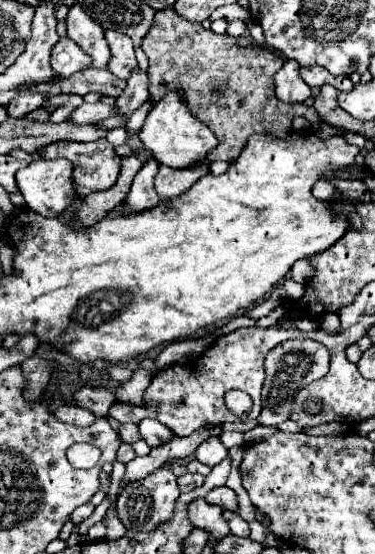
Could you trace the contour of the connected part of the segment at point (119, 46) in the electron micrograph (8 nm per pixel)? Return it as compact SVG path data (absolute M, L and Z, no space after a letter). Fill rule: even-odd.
M107 30L105 38L107 38L109 50L111 50L111 60L109 60L107 68L117 78L127 80L133 74L133 70L137 70L133 42L129 40L129 36L125 36L123 32L117 32L117 30Z

